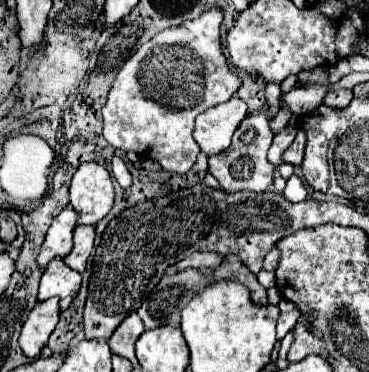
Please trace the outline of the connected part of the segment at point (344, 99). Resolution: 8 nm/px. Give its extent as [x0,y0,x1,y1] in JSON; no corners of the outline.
[323,90,353,108]

